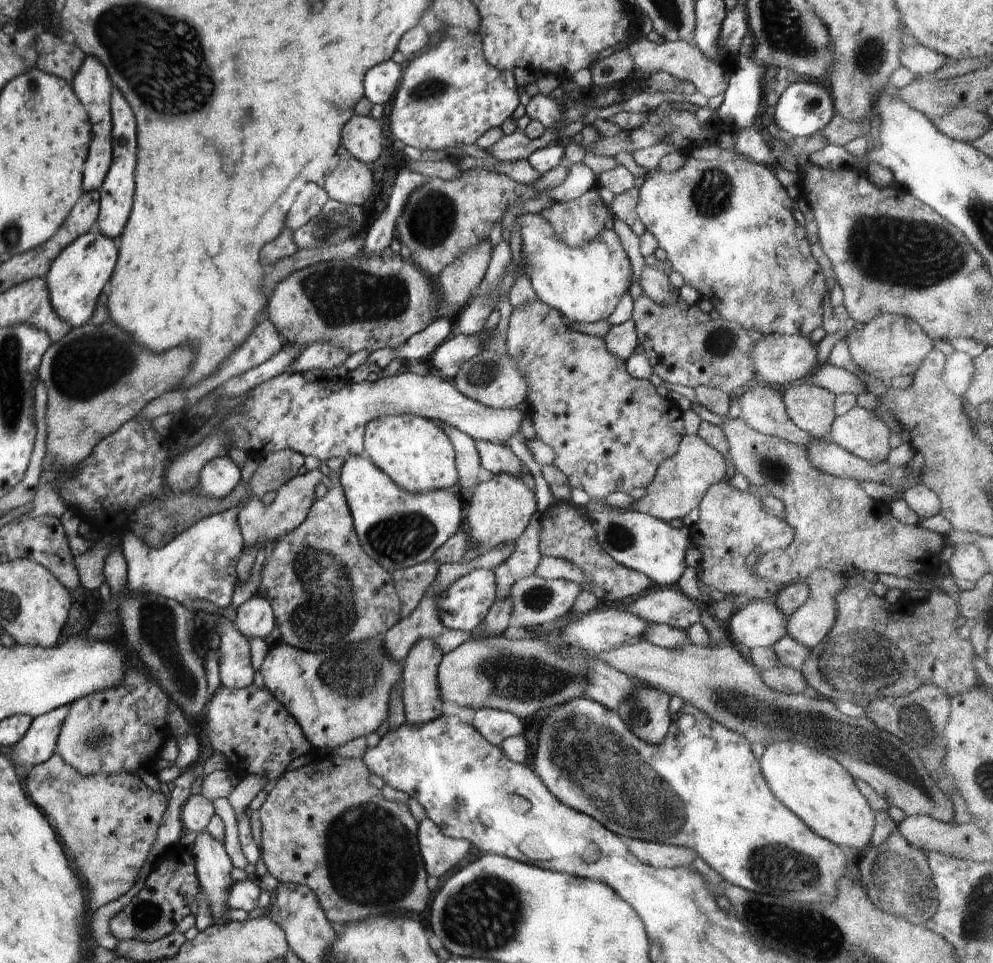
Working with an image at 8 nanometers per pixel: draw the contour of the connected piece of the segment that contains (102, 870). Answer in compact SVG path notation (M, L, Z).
M54 754L46 762L28 768L24 782L26 792L30 793L30 798L38 808L42 808L42 812L49 816L50 824L57 828L62 842L74 859L75 867L83 878L89 896L87 906L96 911L100 906L118 900L120 896L126 894L139 878L139 872L157 837L158 827L166 812L169 798L161 790L155 791L148 787L137 774L130 771L83 775L58 754Z

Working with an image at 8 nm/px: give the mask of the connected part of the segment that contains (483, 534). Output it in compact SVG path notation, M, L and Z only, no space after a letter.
M507 474L496 475L487 482L479 482L475 486L475 490L466 497L470 505L467 517L469 527L466 528L466 532L469 536L470 545L474 544L481 550L495 549L496 547L516 542L526 530L532 515L537 510L535 494L528 489L520 478Z

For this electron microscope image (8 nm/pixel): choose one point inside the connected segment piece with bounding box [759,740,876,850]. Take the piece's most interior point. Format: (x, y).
(818, 789)

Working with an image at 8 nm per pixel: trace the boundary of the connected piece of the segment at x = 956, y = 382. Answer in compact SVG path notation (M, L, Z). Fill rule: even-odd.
M953 351L945 358L943 381L952 392L955 392L961 397L971 385L975 375L973 360L968 354L958 351Z

